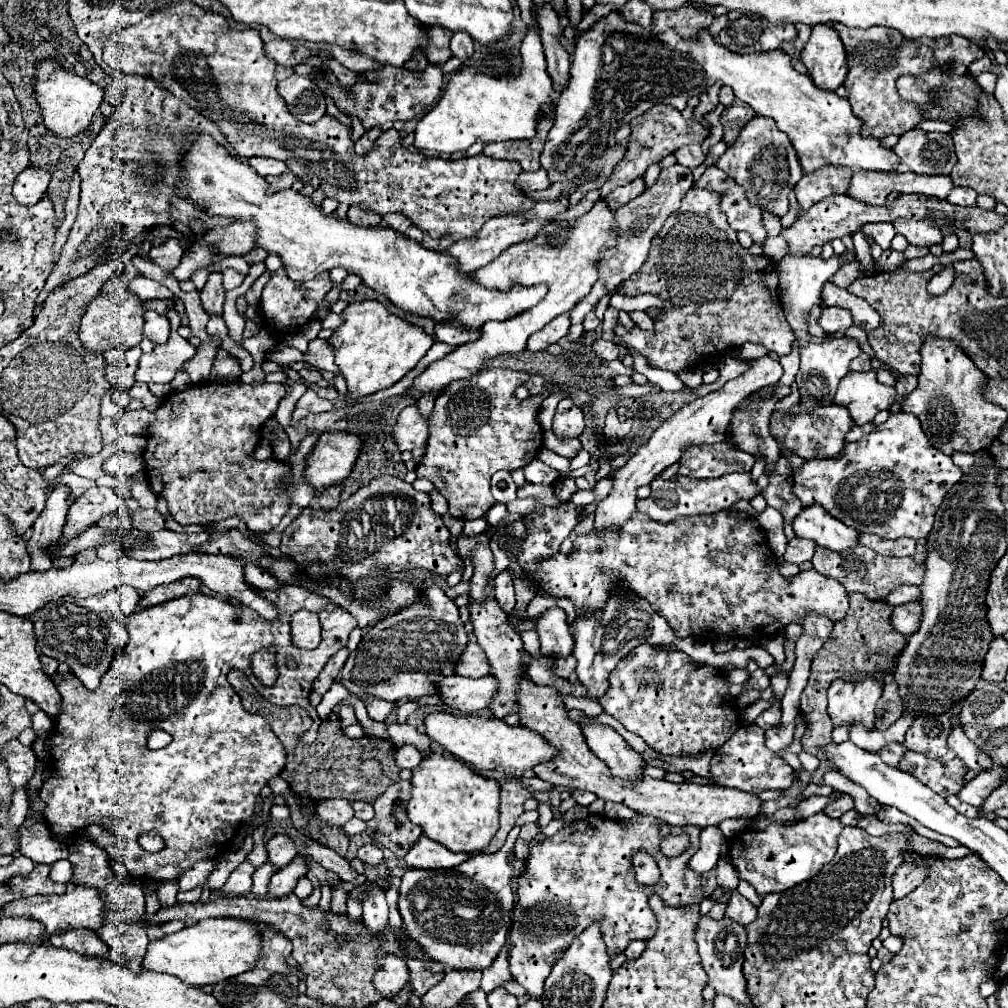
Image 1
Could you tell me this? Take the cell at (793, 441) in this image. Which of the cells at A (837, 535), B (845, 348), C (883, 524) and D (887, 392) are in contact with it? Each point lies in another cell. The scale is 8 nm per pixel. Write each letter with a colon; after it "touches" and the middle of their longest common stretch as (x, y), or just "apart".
A: apart
B: touches (814, 407)
C: touches (828, 457)
D: touches (847, 411)

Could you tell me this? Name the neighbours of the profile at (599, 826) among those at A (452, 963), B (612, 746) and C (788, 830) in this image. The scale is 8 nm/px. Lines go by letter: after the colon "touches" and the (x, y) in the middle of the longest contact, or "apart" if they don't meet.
A: touches (511, 920)
B: apart
C: apart

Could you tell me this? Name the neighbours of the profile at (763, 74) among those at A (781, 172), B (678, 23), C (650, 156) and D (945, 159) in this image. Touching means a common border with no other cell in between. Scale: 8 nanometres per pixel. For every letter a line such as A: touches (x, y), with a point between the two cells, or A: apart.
A: touches (787, 137)
B: touches (676, 33)
C: touches (652, 107)
D: touches (898, 158)

